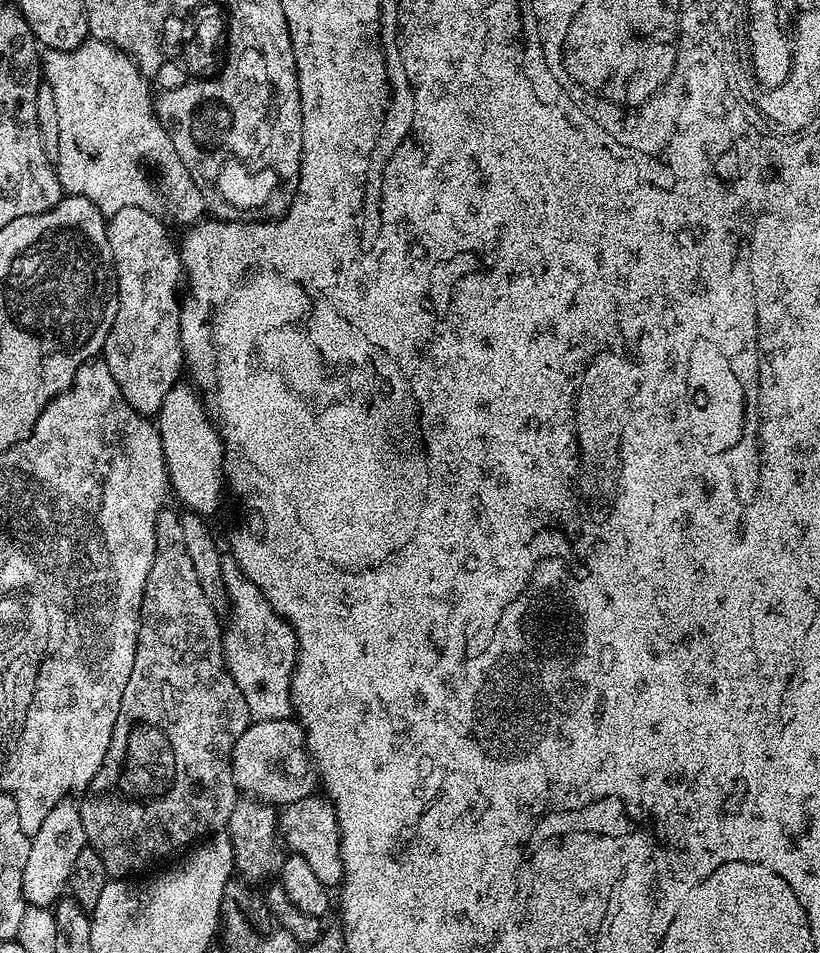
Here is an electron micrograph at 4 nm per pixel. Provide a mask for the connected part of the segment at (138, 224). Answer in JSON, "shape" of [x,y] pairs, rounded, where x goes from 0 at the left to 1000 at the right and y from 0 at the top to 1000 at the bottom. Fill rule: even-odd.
{"shape":[[[154,216],[154,220],[144,220],[144,225],[130,228],[132,253],[134,254],[134,267],[137,268],[137,280],[139,282],[139,326],[134,332],[134,343],[132,346],[132,354],[127,360],[124,377],[129,380],[129,384],[134,384],[134,392],[139,392],[139,401],[144,401],[144,409],[149,409],[149,418],[154,418],[154,422],[159,422],[159,426],[163,426],[163,430],[168,430],[172,434],[182,439],[189,438],[191,433],[194,433],[198,422],[202,418],[202,413],[207,413],[210,406],[221,398],[222,387],[226,385],[224,368],[220,362],[222,278],[216,257],[212,255],[212,252],[210,256],[209,250],[205,249],[204,237],[200,236],[193,228],[194,226],[191,226],[190,222],[179,222],[168,216]]]}

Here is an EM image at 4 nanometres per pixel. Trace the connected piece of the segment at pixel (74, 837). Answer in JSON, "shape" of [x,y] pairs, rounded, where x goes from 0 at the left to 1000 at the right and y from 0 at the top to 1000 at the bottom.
{"shape":[[[87,838],[71,842],[61,854],[56,854],[56,863],[38,878],[37,896],[32,900],[32,913],[27,913],[27,934],[29,943],[35,950],[57,953],[79,939],[88,922],[90,905],[95,896],[107,886],[105,871],[100,867],[98,844]]]}

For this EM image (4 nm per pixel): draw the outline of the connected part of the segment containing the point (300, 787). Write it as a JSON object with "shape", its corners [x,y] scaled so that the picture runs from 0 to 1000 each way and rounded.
{"shape":[[[356,753],[304,759],[283,788],[283,815],[294,832],[333,846],[357,844],[388,827],[388,811],[376,792],[371,765]]]}

